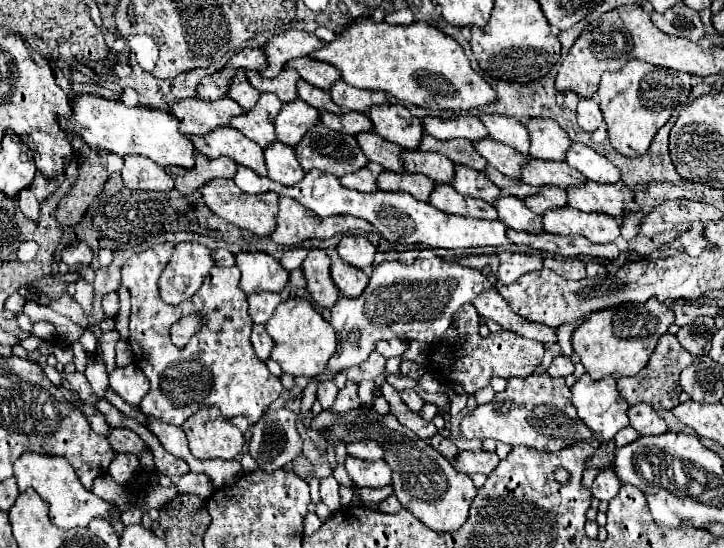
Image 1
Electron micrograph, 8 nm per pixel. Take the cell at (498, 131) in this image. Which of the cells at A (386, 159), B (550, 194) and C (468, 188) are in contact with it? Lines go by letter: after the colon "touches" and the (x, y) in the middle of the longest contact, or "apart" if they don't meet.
A: apart
B: apart
C: apart

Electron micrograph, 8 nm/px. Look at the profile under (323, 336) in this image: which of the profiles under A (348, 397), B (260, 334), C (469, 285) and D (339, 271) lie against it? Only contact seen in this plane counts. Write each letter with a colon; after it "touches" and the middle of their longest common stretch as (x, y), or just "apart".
A: apart
B: touches (272, 338)
C: touches (336, 342)
D: apart

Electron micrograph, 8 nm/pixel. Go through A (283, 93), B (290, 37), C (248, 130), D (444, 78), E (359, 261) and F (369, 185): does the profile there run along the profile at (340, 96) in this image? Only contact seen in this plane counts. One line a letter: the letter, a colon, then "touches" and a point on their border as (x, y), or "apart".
A: apart
B: apart
C: apart
D: touches (367, 89)
E: apart
F: apart

